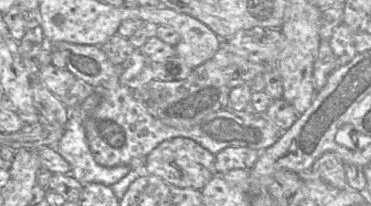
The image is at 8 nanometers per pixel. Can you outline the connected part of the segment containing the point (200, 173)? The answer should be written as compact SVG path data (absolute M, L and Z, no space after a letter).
M174 137L158 144L147 156L144 174L158 176L179 188L201 190L215 175L215 155L196 141L186 137Z

